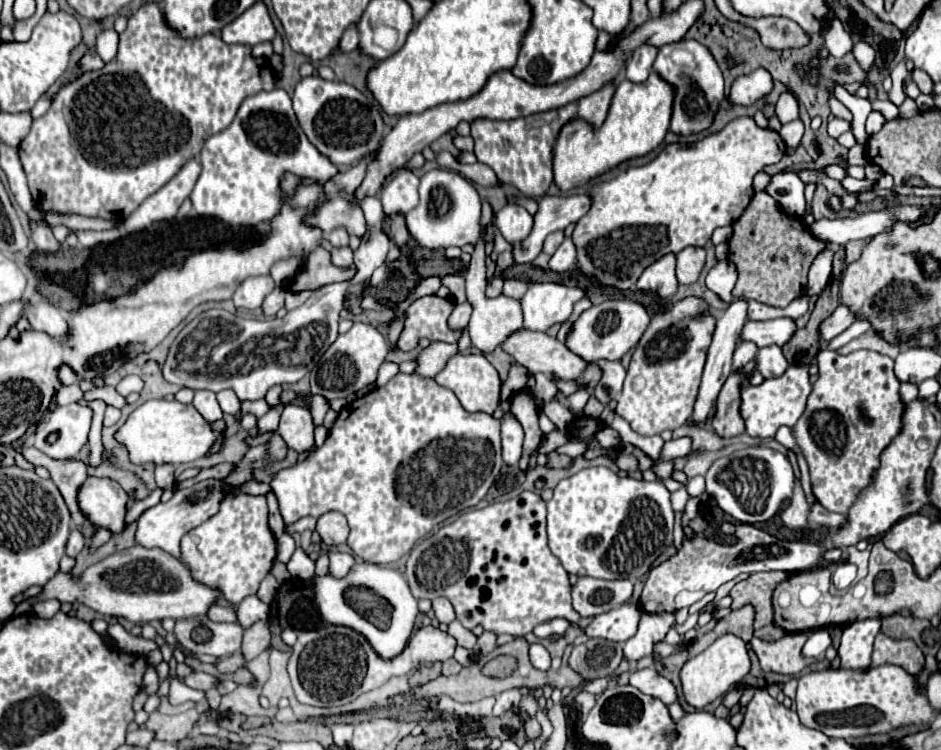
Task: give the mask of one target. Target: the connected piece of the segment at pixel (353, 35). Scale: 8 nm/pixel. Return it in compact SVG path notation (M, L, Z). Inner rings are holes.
M352 25L352 27L348 27L346 33L342 35L342 39L340 39L340 43L338 43L338 49L340 49L342 53L350 53L350 51L354 51L356 47L358 47L358 31L356 31L356 27Z

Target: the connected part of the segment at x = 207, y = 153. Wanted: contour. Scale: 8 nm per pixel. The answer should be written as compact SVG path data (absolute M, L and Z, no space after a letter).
M280 87L246 97L242 101L232 125L206 139L206 143L200 151L200 163L202 163L202 173L200 173L200 177L194 185L194 191L190 195L194 211L202 217L216 217L226 225L256 225L262 221L270 221L272 215L276 215L276 211L280 211L278 181L284 171L290 171L300 177L312 177L320 183L320 185L300 187L294 195L294 207L312 205L322 195L322 183L328 181L338 171L338 167L332 165L328 159L324 159L324 155L320 155L316 151L316 147L306 139L306 135L300 129L298 119L294 115L292 99Z

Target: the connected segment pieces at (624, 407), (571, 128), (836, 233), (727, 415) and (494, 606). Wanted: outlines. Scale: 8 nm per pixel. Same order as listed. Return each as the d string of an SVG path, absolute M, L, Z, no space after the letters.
M688 297L652 317L652 321L686 321L654 327L644 333L634 349L624 389L618 399L616 413L624 417L630 427L640 435L658 435L664 429L674 431L692 415L696 401L700 375L706 361L706 351L712 341L712 327L698 321L714 321L714 317L704 311L702 301Z
M654 71L640 85L624 79L616 89L616 95L608 111L608 119L602 127L594 129L588 121L574 117L560 129L560 135L556 137L552 149L554 185L560 191L568 191L614 169L622 161L650 153L662 143L670 125L670 115L672 87L668 87L668 83L664 83Z
M898 205L874 213L864 213L856 219L818 219L810 225L812 235L824 243L846 245L850 239L870 239L892 227L894 221L916 221L924 213L922 207Z
M754 361L748 363L740 373L732 373L716 401L716 415L712 419L712 429L720 437L738 437L744 433L744 421L740 419L740 385L742 377L754 371Z
M524 491L508 501L468 511L438 533L422 539L408 557L406 579L416 599L448 597L456 609L458 621L468 629L482 625L486 631L498 635L528 635L536 625L548 619L562 617L570 623L580 619L576 611L572 611L572 585L568 573L548 549L546 503L534 491Z

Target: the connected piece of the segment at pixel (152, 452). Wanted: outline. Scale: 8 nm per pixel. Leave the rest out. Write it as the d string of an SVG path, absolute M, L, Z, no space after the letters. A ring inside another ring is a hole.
M152 399L136 407L134 413L130 413L126 423L114 433L114 439L126 447L134 465L180 465L204 457L216 441L216 437L220 435L220 431L224 429L224 425L224 421L208 425L192 405L182 405L178 401L166 399Z

